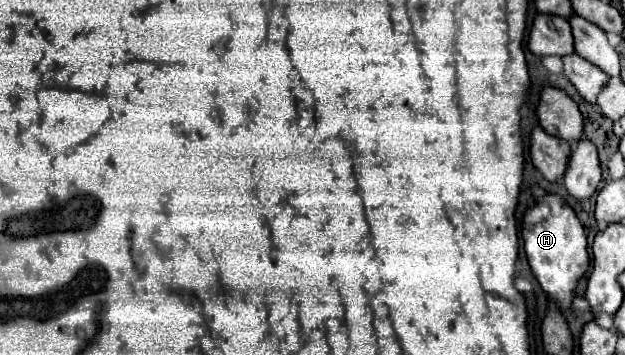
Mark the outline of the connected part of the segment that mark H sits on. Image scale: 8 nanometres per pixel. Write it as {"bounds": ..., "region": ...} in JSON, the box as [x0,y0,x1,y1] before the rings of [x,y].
{"bounds":[521,195,591,313],"region":[[[545,195],[533,209],[525,213],[521,235],[531,271],[537,277],[539,285],[555,303],[559,303],[561,313],[569,313],[575,297],[575,287],[579,279],[589,271],[591,263],[585,229],[575,211],[563,203],[561,195]]]}

